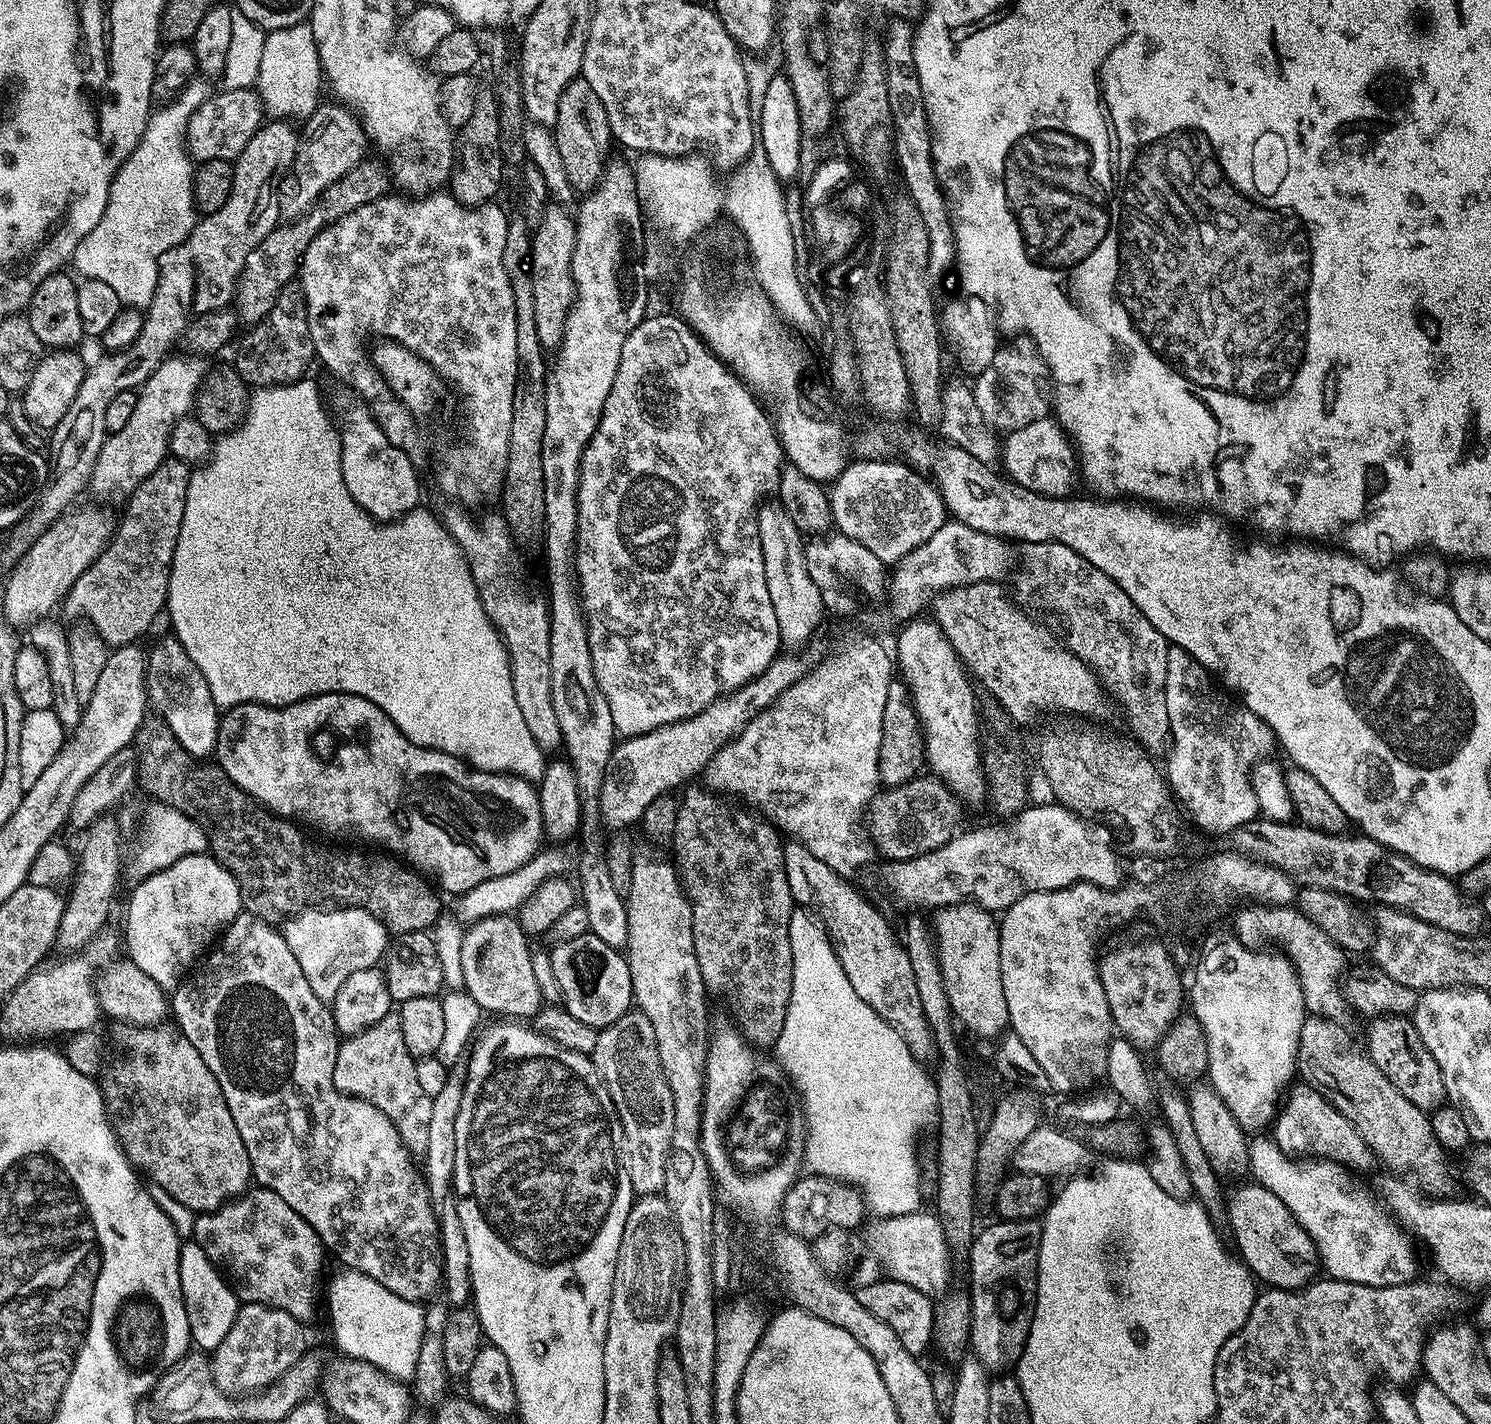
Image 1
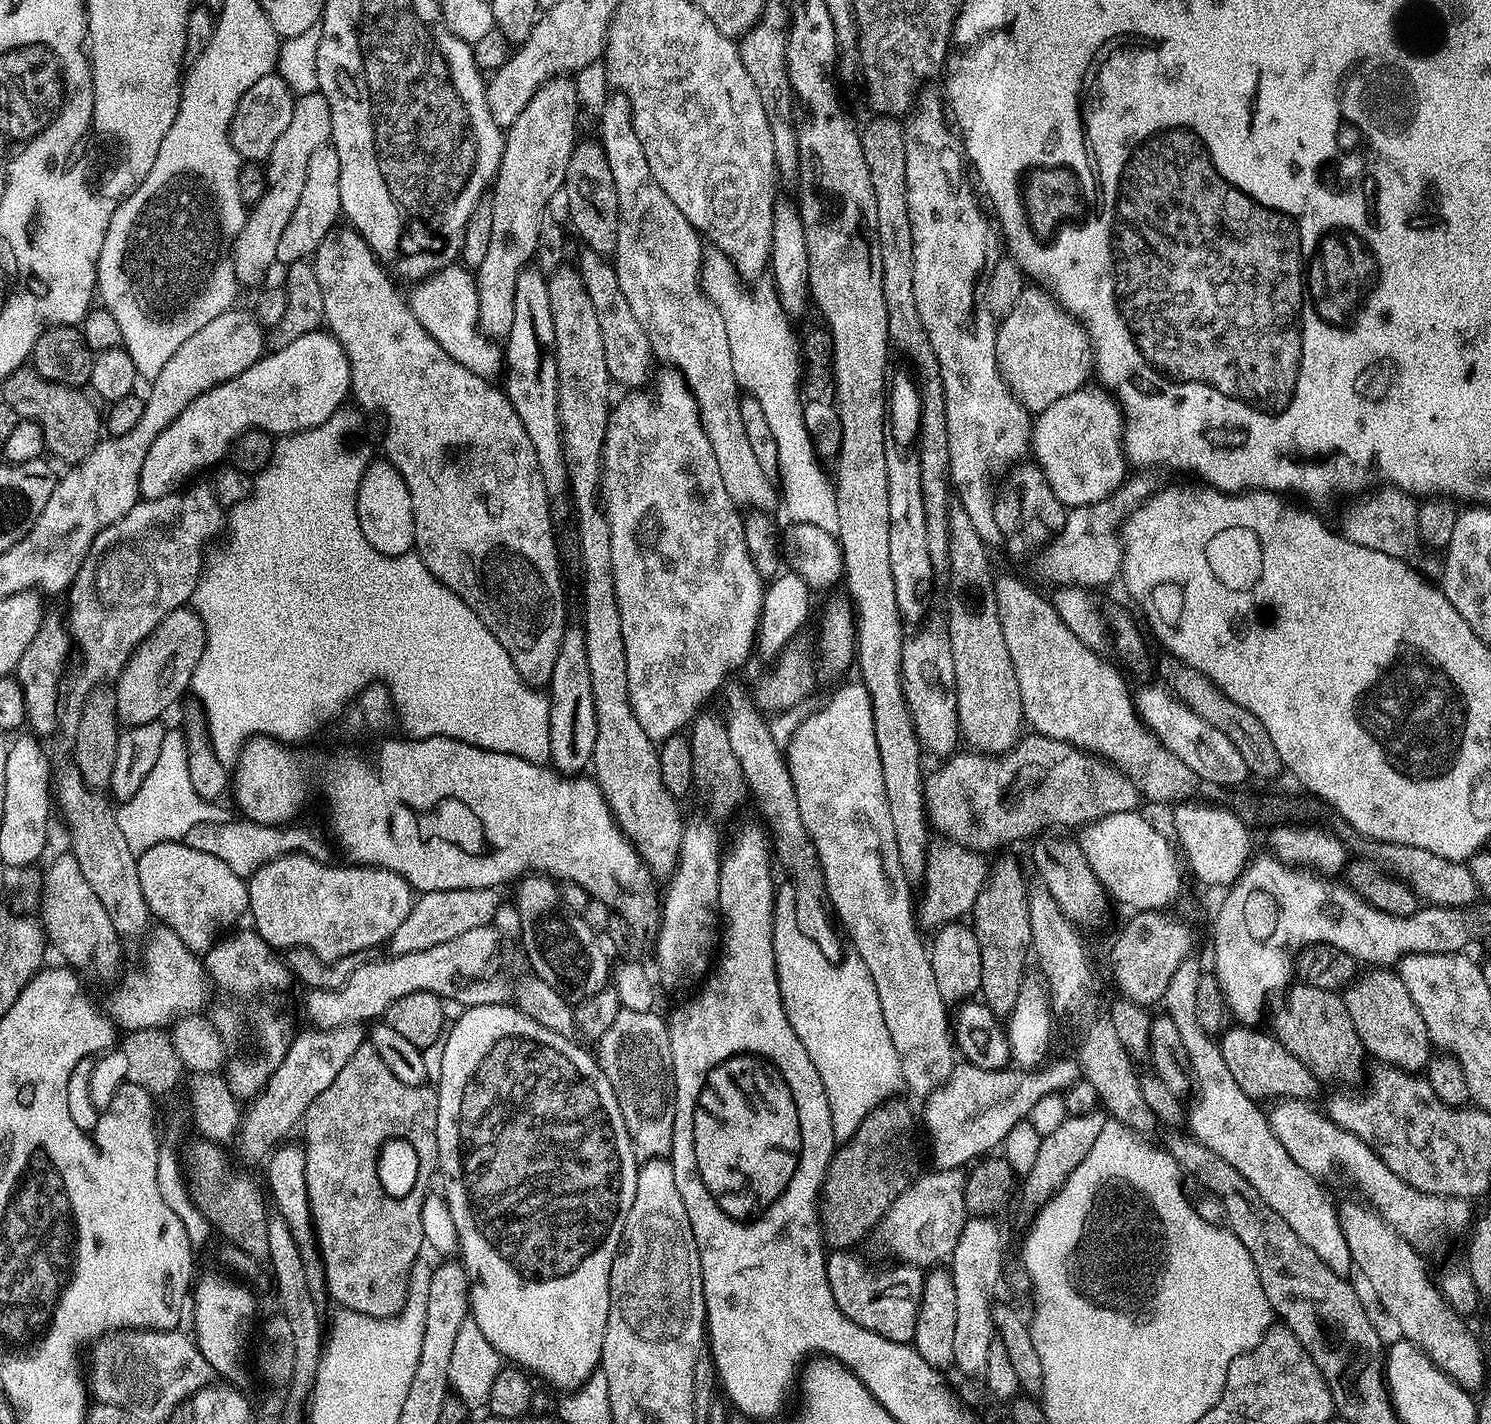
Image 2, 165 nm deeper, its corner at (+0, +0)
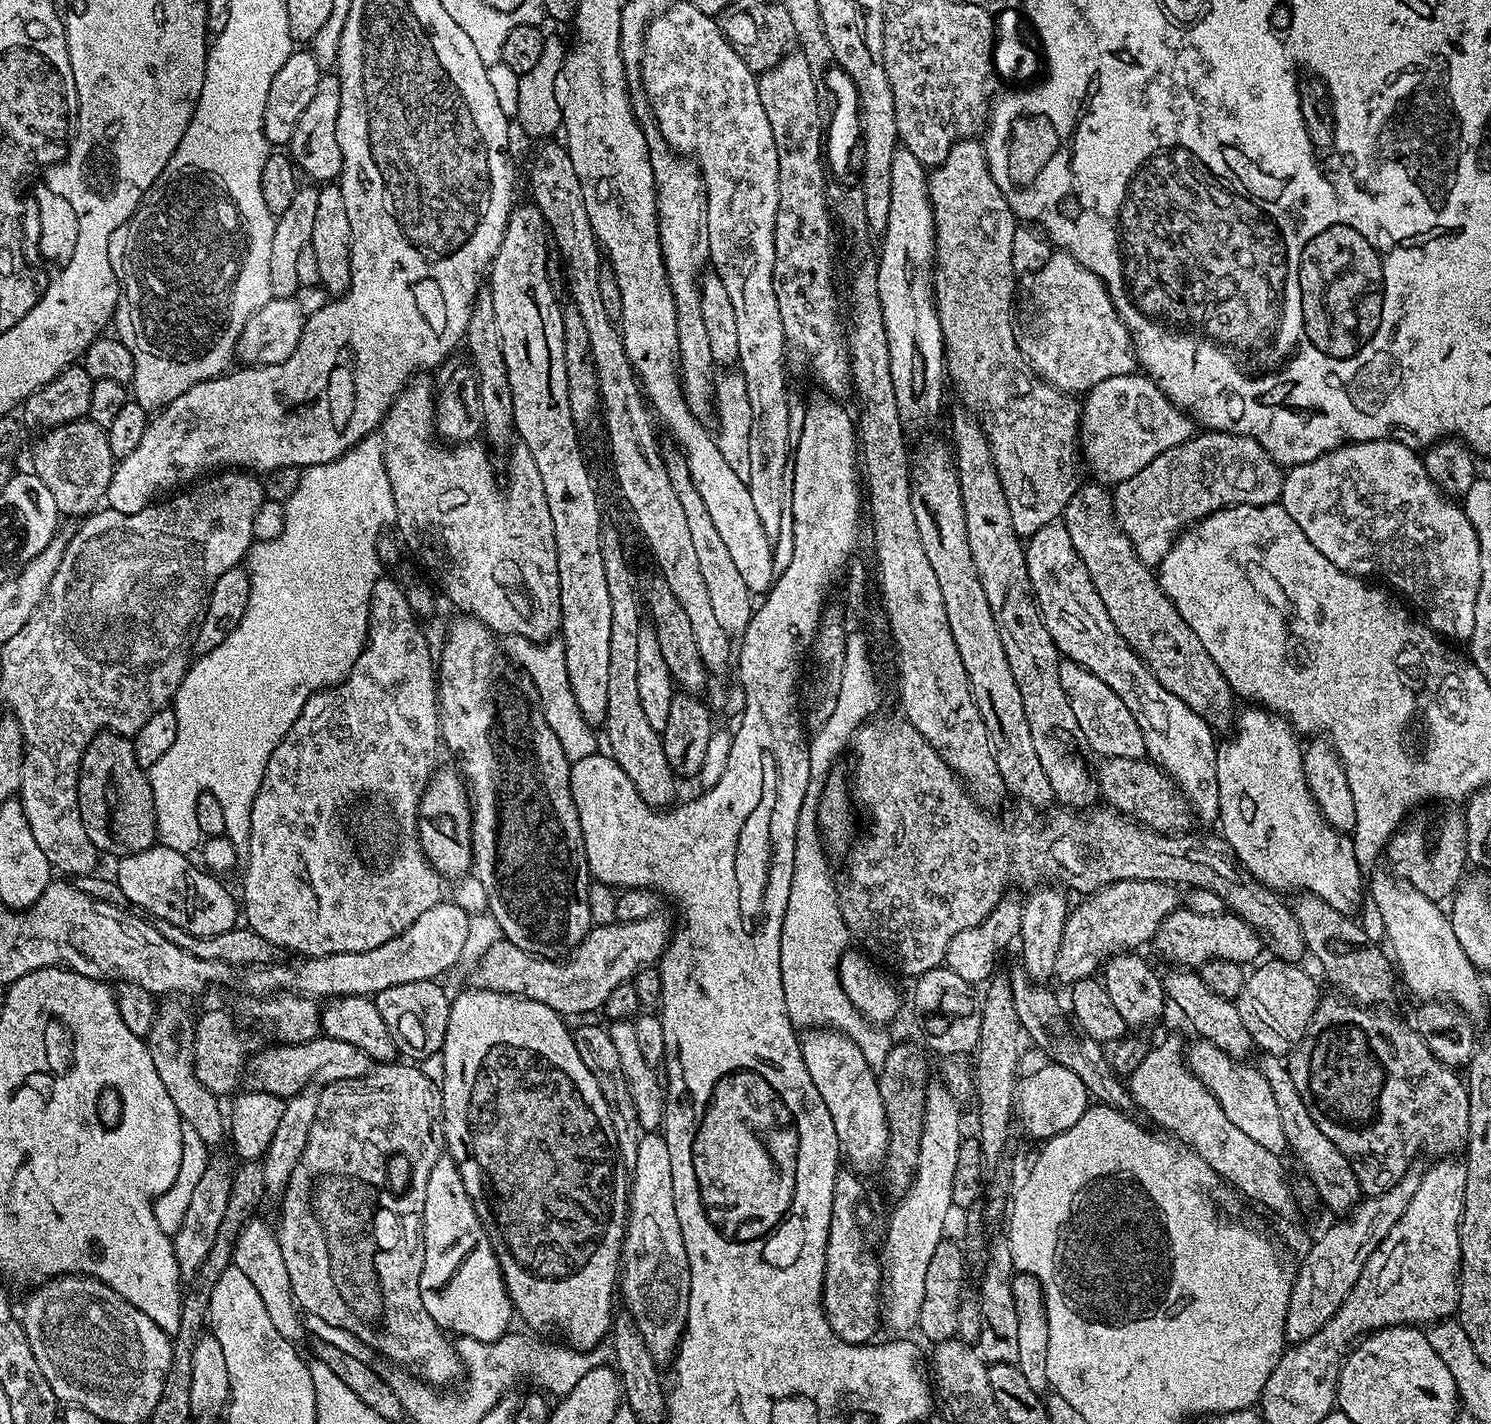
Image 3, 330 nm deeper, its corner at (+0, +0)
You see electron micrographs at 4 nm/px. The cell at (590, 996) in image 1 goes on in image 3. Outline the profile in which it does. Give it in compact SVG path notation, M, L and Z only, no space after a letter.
M467 614L457 615L457 620L448 628L448 641L441 648L438 648L438 711L440 714L440 739L443 747L448 747L450 751L456 755L455 763L458 765L458 771L464 778L464 783L468 789L468 802L471 809L472 823L472 866L471 871L478 878L478 882L482 882L482 886L486 886L486 898L488 899L488 912L496 920L500 927L503 939L514 942L514 946L522 946L522 950L526 950L535 956L544 956L548 960L567 957L581 942L586 938L586 934L593 928L593 922L590 918L590 906L588 905L588 885L590 883L590 873L588 871L588 859L586 858L586 850L584 849L584 839L582 838L582 826L578 822L578 810L574 806L574 798L570 790L570 774L572 773L572 765L566 753L562 750L562 744L558 742L558 738L554 735L554 730L550 730L550 724L546 722L544 711L540 705L540 695L534 686L531 678L525 674L514 661L508 658L508 653L498 643L497 633L487 628L480 620L475 620L473 616Z

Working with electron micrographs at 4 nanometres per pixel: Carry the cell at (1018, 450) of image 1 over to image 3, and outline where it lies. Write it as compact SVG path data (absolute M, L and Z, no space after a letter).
M1122 374L1118 378L1106 378L1106 382L1098 382L1098 386L1094 386L1082 400L1082 411L1080 414L1080 450L1082 453L1083 463L1093 472L1095 479L1105 486L1115 486L1126 482L1126 478L1134 478L1134 474L1138 474L1138 470L1142 470L1142 466L1150 466L1150 462L1154 462L1154 458L1158 458L1158 454L1162 454L1166 450L1170 450L1174 446L1178 446L1182 442L1186 442L1194 435L1194 421L1189 413L1176 407L1176 403L1168 397L1163 390L1160 389L1159 383L1153 380L1147 374Z

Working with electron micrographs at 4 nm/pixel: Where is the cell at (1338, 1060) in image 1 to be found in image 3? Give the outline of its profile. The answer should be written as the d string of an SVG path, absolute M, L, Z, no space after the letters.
M1275 958L1266 960L1247 973L1242 990L1234 1003L1238 1018L1242 1018L1242 1026L1250 1030L1253 1045L1269 1056L1287 1057L1304 1037L1304 1032L1320 1005L1322 993L1315 978L1304 966L1287 964L1285 960Z

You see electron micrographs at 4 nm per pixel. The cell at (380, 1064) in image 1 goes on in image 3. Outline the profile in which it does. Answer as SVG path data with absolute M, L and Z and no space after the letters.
M384 1062L375 1070L368 1073L367 1076L354 1078L353 1080L343 1080L342 1082L334 1082L333 1084L323 1085L319 1089L320 1097L318 1098L318 1110L314 1114L314 1126L310 1126L310 1138L306 1138L306 1150L302 1150L302 1158L298 1158L298 1166L294 1166L294 1172L290 1174L290 1178L286 1182L284 1191L279 1197L280 1200L280 1221L275 1221L274 1235L278 1246L282 1246L282 1259L286 1262L286 1270L290 1274L290 1286L292 1287L292 1298L297 1305L307 1315L317 1316L330 1322L332 1326L338 1326L342 1330L346 1330L350 1334L354 1334L354 1338L358 1338L366 1346L370 1346L377 1356L401 1366L411 1366L413 1369L420 1368L419 1375L423 1377L429 1385L435 1386L437 1389L444 1390L447 1384L452 1384L461 1379L464 1375L464 1365L460 1361L459 1354L456 1353L455 1343L446 1335L445 1329L439 1328L434 1322L434 1318L430 1318L430 1314L426 1314L426 1306L422 1306L422 1298L420 1297L420 1275L422 1274L422 1262L424 1261L424 1207L426 1206L426 1178L430 1178L430 1170L434 1170L434 1162L438 1162L438 1158L445 1151L444 1143L444 1094L441 1086L435 1085L426 1078L420 1067L412 1062Z

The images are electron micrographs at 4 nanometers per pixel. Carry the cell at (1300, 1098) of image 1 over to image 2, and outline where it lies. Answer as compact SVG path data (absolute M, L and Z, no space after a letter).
M1229 1026L1219 1037L1218 1043L1222 1050L1222 1058L1226 1061L1226 1066L1234 1078L1234 1082L1238 1082L1238 1087L1251 1100L1257 1102L1265 1102L1264 1100L1275 1102L1285 1098L1311 1101L1312 1095L1315 1094L1316 1087L1318 1087L1316 1076L1310 1074L1310 1070L1306 1070L1306 1066L1302 1066L1302 1062L1298 1062L1298 1058L1294 1058L1294 1054L1290 1054L1290 1050L1286 1050L1286 1046L1282 1046L1282 1042L1278 1042L1275 1036L1267 1031L1259 1032L1260 1030L1256 1026Z

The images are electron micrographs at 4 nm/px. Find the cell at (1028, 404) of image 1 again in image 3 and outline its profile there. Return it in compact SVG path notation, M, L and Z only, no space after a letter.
M1053 251L1050 262L1031 273L1031 280L1032 313L1025 318L1024 325L1019 325L1018 339L1024 357L1037 376L1063 392L1086 394L1098 386L1098 382L1106 382L1106 378L1118 378L1122 374L1137 371L1136 349L1132 346L1128 327L1120 321L1118 310L1104 283L1093 272L1086 270L1082 262L1074 259L1069 252Z

